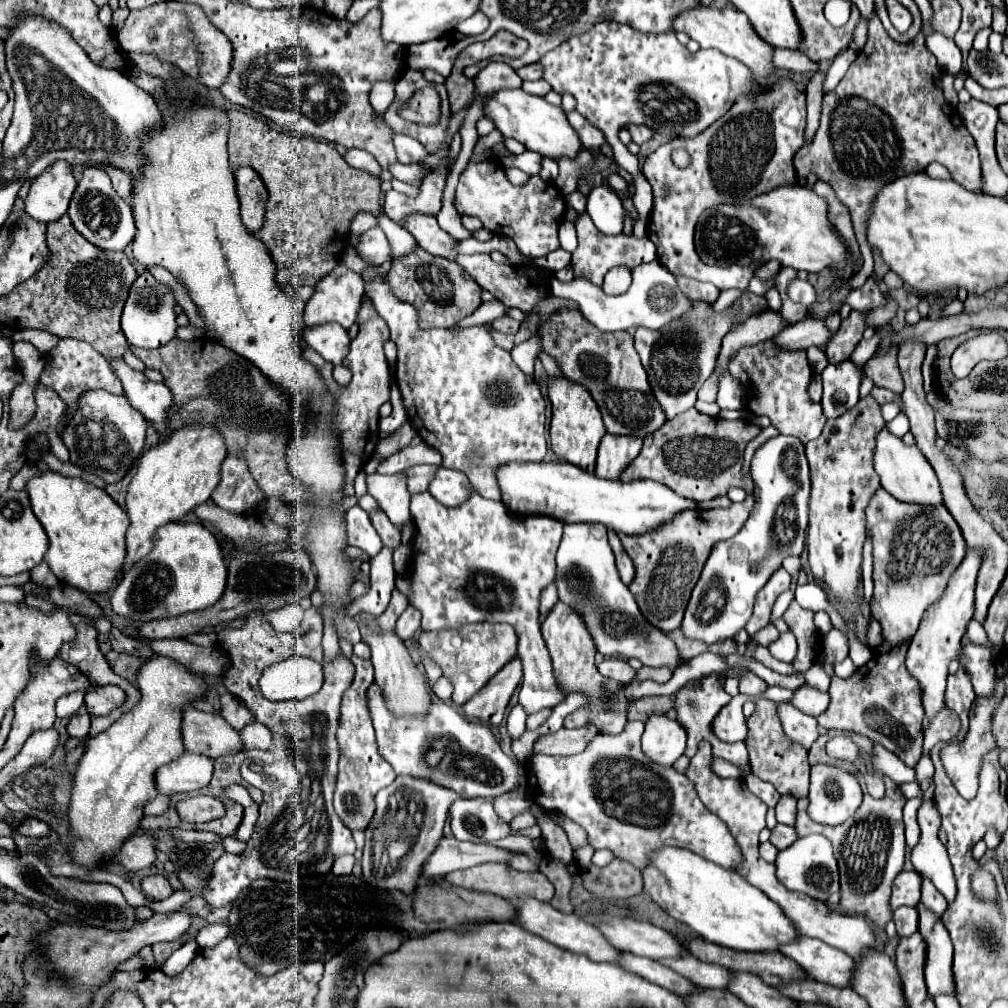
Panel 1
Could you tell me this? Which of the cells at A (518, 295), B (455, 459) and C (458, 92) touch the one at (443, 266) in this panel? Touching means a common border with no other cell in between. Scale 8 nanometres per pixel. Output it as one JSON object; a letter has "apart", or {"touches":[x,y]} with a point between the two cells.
{"A":{"touches":[469,275]},"B":{"touches":[412,306]},"C":"apart"}

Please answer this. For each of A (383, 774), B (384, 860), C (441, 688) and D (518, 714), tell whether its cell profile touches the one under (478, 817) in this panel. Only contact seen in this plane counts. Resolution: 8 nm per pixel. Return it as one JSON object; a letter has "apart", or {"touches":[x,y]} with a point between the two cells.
{"A":"apart","B":{"touches":[450,805]},"C":"apart","D":"apart"}

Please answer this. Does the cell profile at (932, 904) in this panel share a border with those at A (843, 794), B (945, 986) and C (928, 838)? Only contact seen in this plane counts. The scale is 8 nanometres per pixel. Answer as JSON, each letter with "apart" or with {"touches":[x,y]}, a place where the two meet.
{"A":"apart","B":{"touches":[929,910]},"C":{"touches":[936,888]}}

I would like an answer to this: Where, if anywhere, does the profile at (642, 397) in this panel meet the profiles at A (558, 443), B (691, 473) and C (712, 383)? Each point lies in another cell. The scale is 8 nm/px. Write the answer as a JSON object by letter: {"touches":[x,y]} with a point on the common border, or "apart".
{"A":{"touches":[592,398]},"B":{"touches":[655,430]},"C":"apart"}

